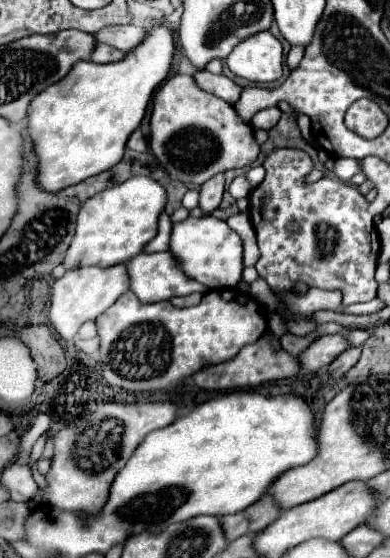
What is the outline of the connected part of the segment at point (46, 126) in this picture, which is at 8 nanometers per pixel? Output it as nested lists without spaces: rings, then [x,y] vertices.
[[[155,25],[145,41],[135,47],[135,51],[127,53],[123,61],[117,63],[93,63],[93,61],[79,61],[65,79],[59,83],[43,89],[31,103],[27,111],[27,133],[33,141],[33,149],[37,155],[37,187],[43,191],[57,193],[65,187],[77,185],[93,175],[107,171],[109,167],[117,165],[123,157],[125,143],[129,135],[141,125],[147,103],[155,91],[155,87],[167,77],[173,57],[173,31],[167,25]]]

